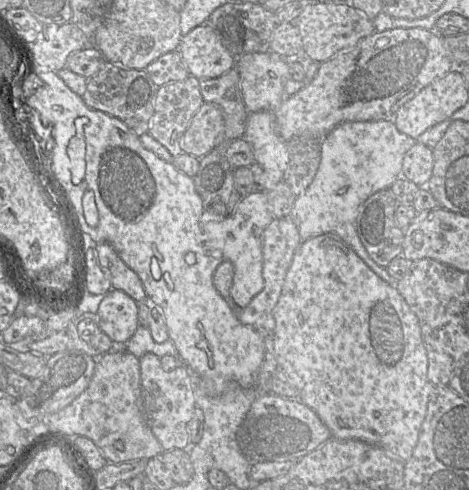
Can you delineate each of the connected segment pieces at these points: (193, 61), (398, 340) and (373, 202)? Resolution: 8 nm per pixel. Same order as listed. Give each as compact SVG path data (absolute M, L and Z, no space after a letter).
M207 24L199 25L183 36L178 51L190 75L198 79L219 77L237 63L219 33Z
M323 234L302 241L295 251L272 314L275 320L273 347L278 369L287 375L290 383L296 388L297 399L311 408L327 426L331 438L355 439L379 446L405 463L418 441L420 428L427 412L429 396L434 385L427 378L427 353L418 319L397 291L395 285L387 284L379 278L339 236Z
M383 189L369 196L360 206L355 228L369 257L380 267L386 268L390 261L402 253L403 230L397 226L394 212L398 201L391 190Z

